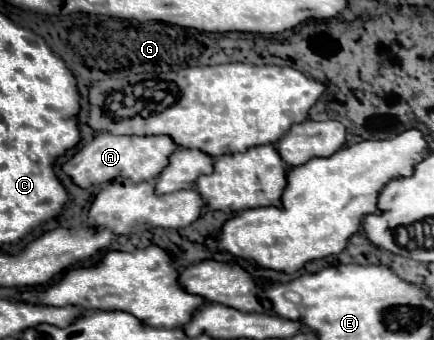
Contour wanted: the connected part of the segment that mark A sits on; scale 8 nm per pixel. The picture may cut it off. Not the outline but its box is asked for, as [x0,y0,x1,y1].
[61,133,177,189]

